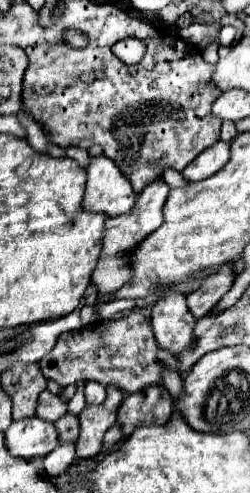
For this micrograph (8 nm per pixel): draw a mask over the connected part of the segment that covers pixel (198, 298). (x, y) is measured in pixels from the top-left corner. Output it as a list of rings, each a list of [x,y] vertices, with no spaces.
[[[226,262],[224,266],[220,266],[218,272],[210,274],[196,292],[188,294],[188,308],[194,318],[208,314],[218,304],[218,300],[230,290],[234,276],[234,262]]]

